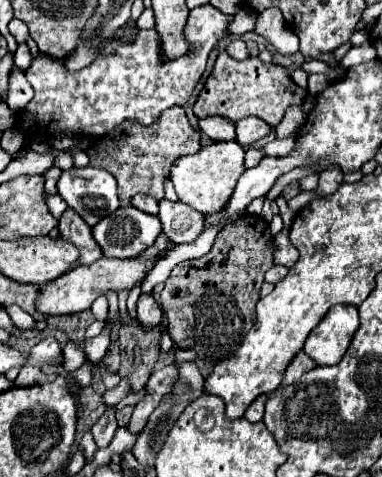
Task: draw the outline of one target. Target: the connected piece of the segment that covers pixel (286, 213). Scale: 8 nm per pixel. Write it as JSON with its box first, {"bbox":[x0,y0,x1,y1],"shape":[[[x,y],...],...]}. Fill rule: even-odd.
{"bbox":[275,195,296,230],"shape":[[[281,195],[276,198],[275,202],[279,207],[284,228],[289,230],[296,214],[288,207],[287,201]]]}

